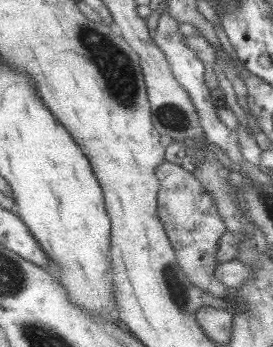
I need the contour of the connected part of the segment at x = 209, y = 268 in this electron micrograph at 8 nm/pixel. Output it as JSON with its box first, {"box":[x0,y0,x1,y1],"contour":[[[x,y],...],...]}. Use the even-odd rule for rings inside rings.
{"box":[155,163,227,298],"contour":[[[159,163],[155,167],[155,176],[160,184],[156,196],[156,214],[175,252],[176,263],[193,286],[215,298],[223,298],[227,294],[227,287],[213,277],[213,270],[220,263],[215,257],[215,248],[226,227],[219,217],[213,197],[205,192],[193,173],[175,163]]]}

